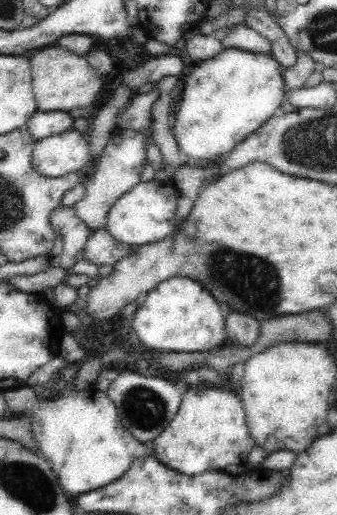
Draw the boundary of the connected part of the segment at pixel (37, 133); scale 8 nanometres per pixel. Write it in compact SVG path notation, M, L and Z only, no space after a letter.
M37 110L29 117L25 127L30 131L33 139L41 140L74 129L73 116L64 111Z

